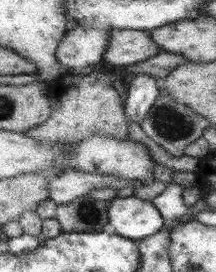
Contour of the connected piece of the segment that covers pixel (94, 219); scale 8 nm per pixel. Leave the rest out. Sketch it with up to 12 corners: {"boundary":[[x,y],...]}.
{"boundary":[[87,194],[57,204],[60,232],[101,232],[108,202]]}

